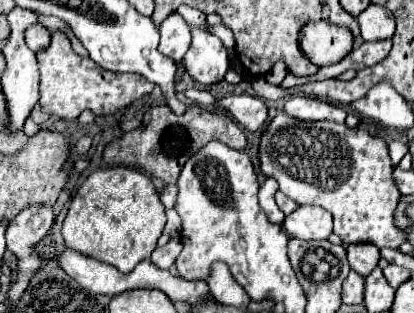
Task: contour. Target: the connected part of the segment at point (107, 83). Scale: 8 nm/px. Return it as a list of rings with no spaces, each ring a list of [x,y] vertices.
[[[53,32],[47,50],[37,52],[35,56],[41,70],[41,110],[63,120],[73,120],[83,110],[91,110],[97,116],[113,114],[153,90],[153,84],[147,78],[141,78],[141,74],[101,70],[91,58],[75,54],[63,32]]]

